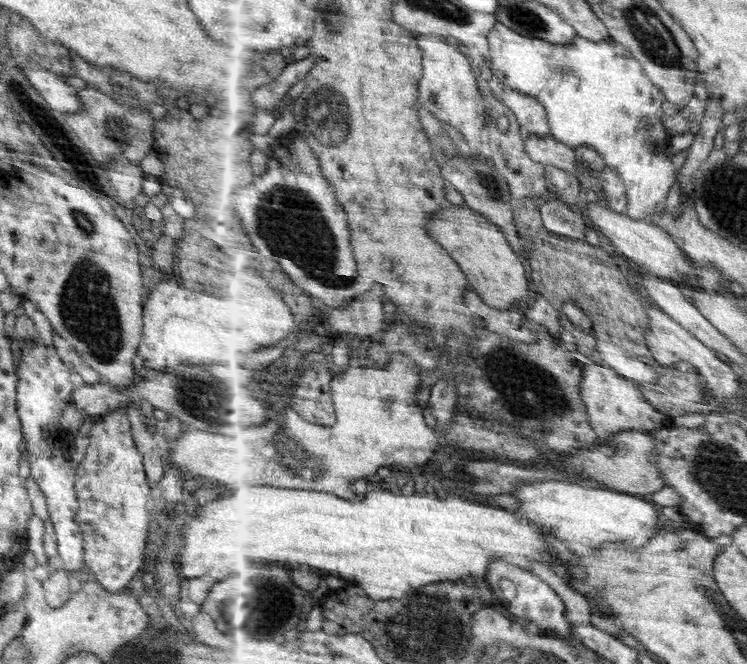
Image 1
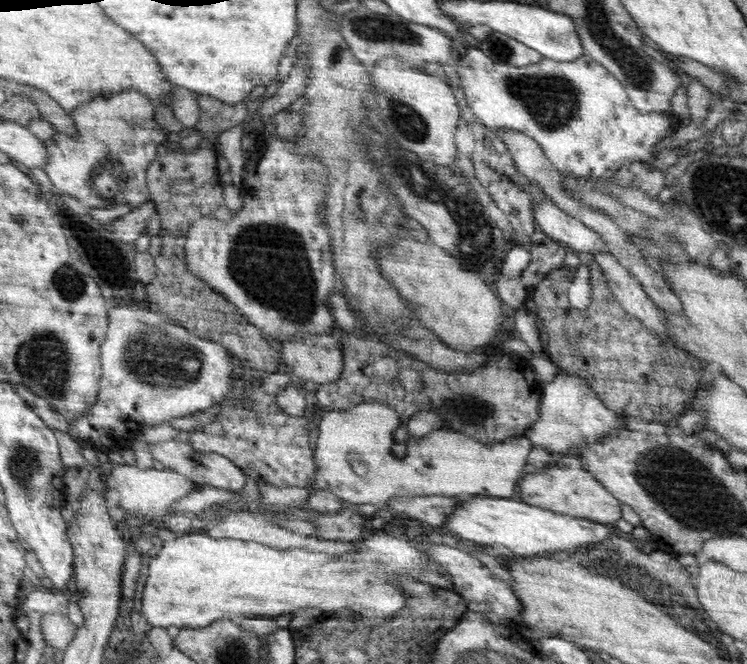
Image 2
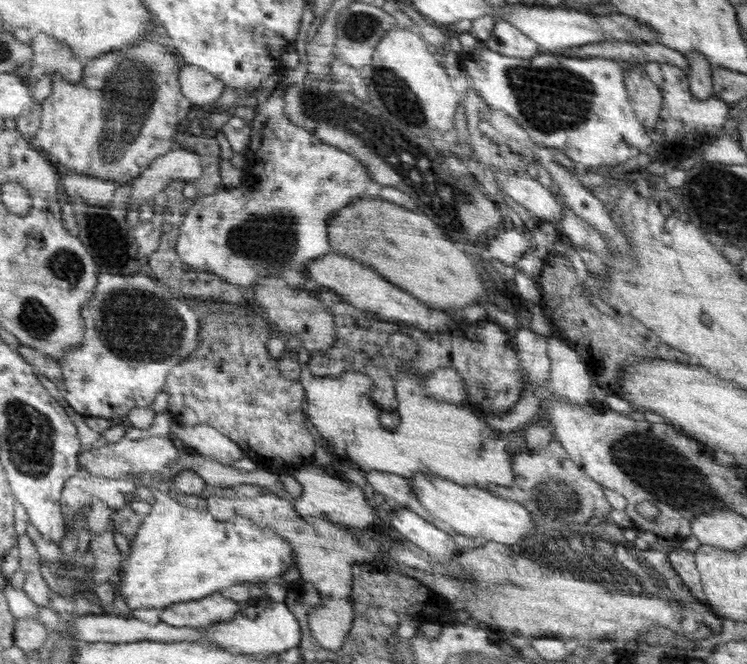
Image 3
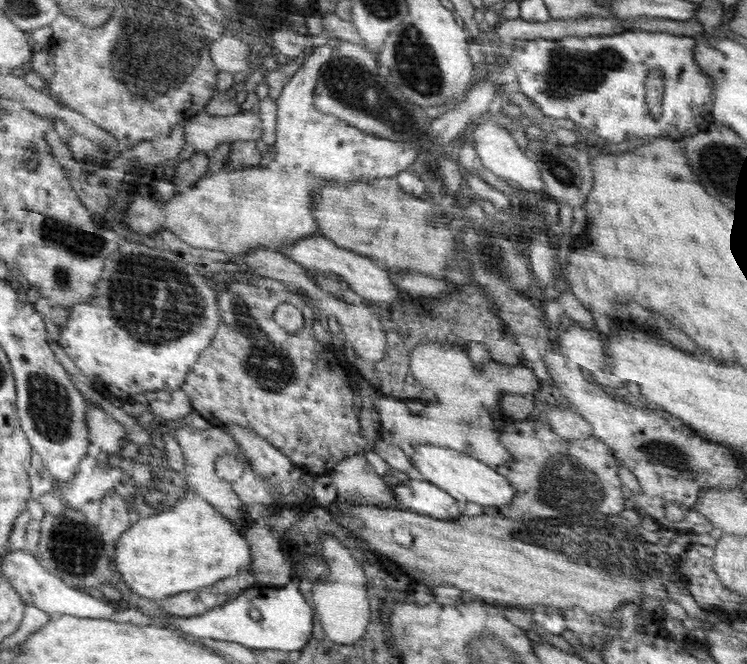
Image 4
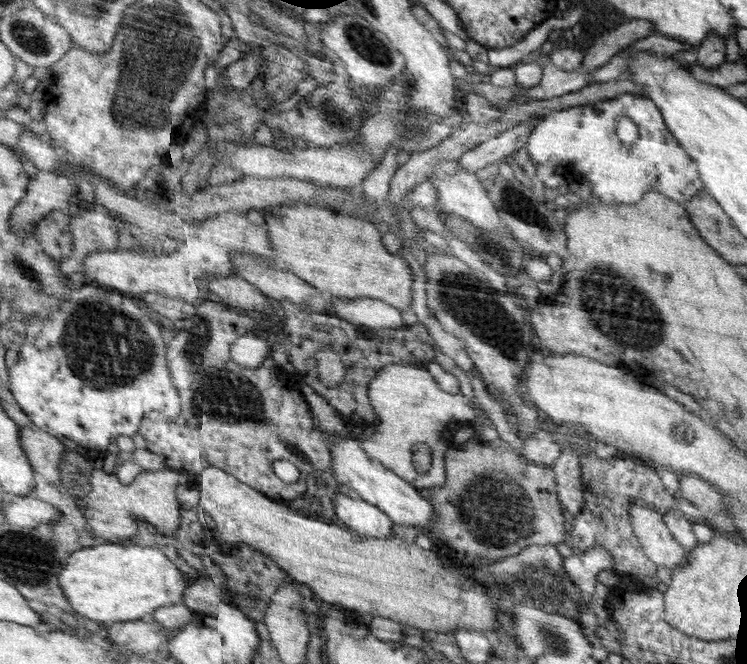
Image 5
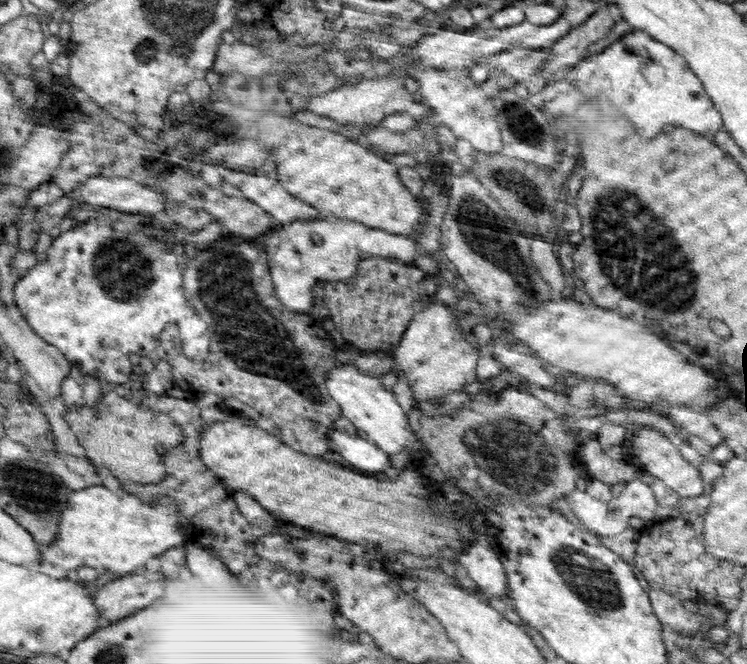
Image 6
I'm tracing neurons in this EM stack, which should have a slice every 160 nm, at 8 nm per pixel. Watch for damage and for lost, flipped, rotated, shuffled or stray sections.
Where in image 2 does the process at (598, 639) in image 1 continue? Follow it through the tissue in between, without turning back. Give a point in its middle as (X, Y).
(560, 650)

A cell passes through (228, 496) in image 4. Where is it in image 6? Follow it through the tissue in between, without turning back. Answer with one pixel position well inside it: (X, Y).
(118, 437)

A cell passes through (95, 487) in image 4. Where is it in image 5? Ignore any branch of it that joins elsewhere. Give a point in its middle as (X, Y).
(26, 514)

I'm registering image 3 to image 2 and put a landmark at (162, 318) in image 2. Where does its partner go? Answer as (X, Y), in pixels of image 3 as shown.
(160, 291)

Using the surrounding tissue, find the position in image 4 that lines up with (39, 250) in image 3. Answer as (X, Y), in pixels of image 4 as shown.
(49, 210)

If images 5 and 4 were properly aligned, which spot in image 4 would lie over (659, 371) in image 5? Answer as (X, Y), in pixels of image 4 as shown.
(679, 330)

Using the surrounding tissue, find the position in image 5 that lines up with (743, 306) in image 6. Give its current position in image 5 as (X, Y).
(718, 353)

